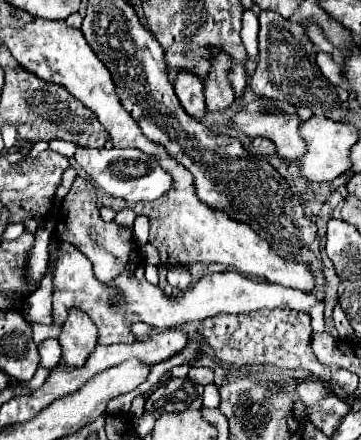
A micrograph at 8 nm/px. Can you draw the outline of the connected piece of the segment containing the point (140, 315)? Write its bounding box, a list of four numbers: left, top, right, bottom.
[49,241,325,345]

